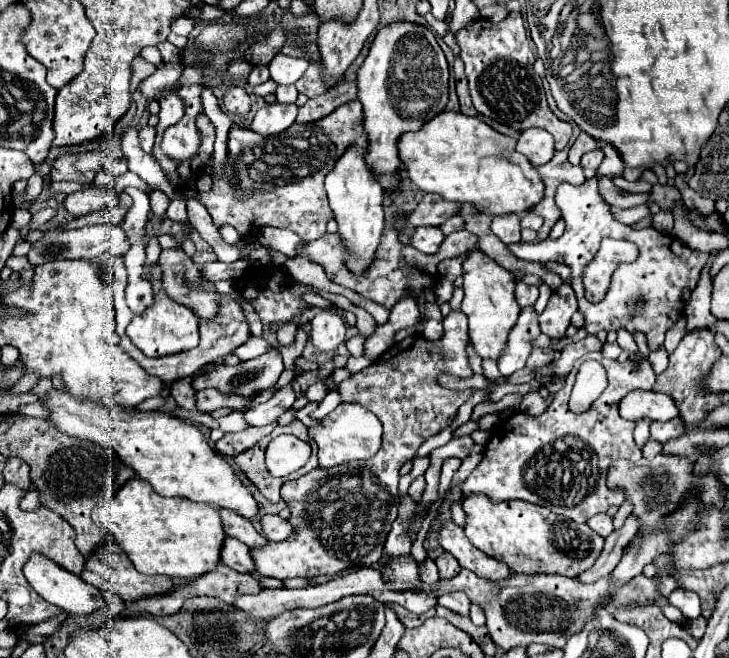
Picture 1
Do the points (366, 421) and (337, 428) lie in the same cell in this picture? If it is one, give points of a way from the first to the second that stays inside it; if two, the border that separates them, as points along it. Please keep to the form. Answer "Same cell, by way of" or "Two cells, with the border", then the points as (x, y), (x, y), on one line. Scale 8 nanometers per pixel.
Same cell, by way of (352, 428)

